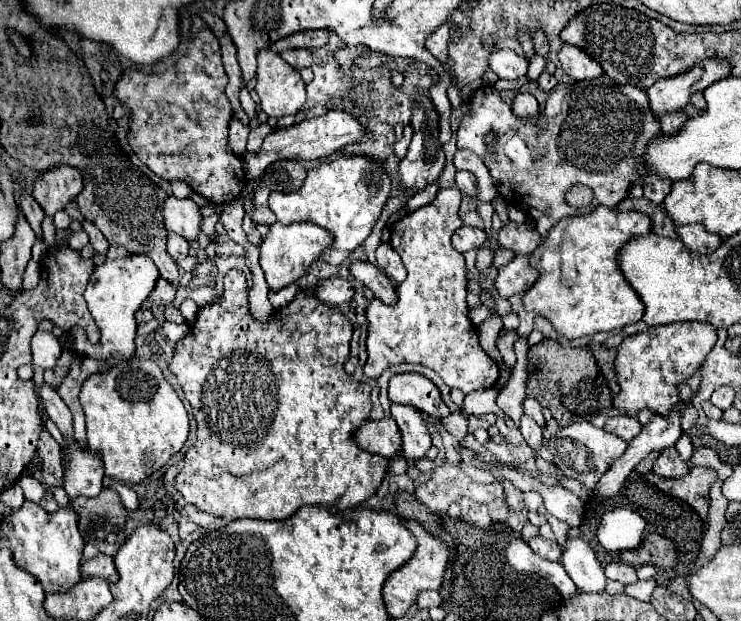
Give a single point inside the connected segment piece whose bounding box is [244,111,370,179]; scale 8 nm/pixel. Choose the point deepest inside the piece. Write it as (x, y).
(319, 138)

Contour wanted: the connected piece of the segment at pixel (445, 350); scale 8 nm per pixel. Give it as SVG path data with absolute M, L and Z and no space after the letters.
M440 189L436 199L412 213L406 213L390 227L390 245L402 257L402 263L408 271L408 277L396 285L396 303L386 305L380 299L368 301L366 319L368 319L368 361L364 365L366 379L378 379L386 369L400 363L420 363L436 371L450 389L460 389L462 393L472 393L476 389L486 389L496 385L500 369L478 343L478 331L468 319L466 303L466 261L464 255L454 251L450 237L456 229L462 227L458 217L462 193L458 189Z

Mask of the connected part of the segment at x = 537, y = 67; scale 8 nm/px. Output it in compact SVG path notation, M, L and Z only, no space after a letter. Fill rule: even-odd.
M534 55L534 57L530 59L530 67L528 67L528 75L526 75L528 81L538 81L538 77L540 77L542 71L544 71L544 65L546 65L546 59Z

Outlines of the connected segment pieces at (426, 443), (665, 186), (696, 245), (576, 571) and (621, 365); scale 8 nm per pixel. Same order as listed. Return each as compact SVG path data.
M392 405L392 417L400 427L402 433L402 451L408 463L408 477L416 481L420 477L420 471L416 467L416 461L426 457L426 451L430 449L430 433L426 429L426 423L422 421L418 409L410 405Z
M648 175L642 181L642 189L644 189L644 197L650 199L652 203L662 203L664 197L670 193L670 179L662 179L658 175Z
M680 225L676 227L680 239L696 253L710 253L710 251L716 251L718 245L722 243L722 237L720 235L714 235L714 233L708 233L704 231L702 225Z
M568 539L562 551L560 563L566 573L576 583L578 591L584 593L604 593L606 591L606 575L602 565L596 559L594 549L582 539Z
M700 321L648 327L642 333L624 337L624 341L618 345L614 361L620 385L620 393L614 399L614 405L630 413L650 409L654 413L666 415L672 409L672 405L680 401L676 387L698 371L706 355L712 351L714 343L716 327Z

